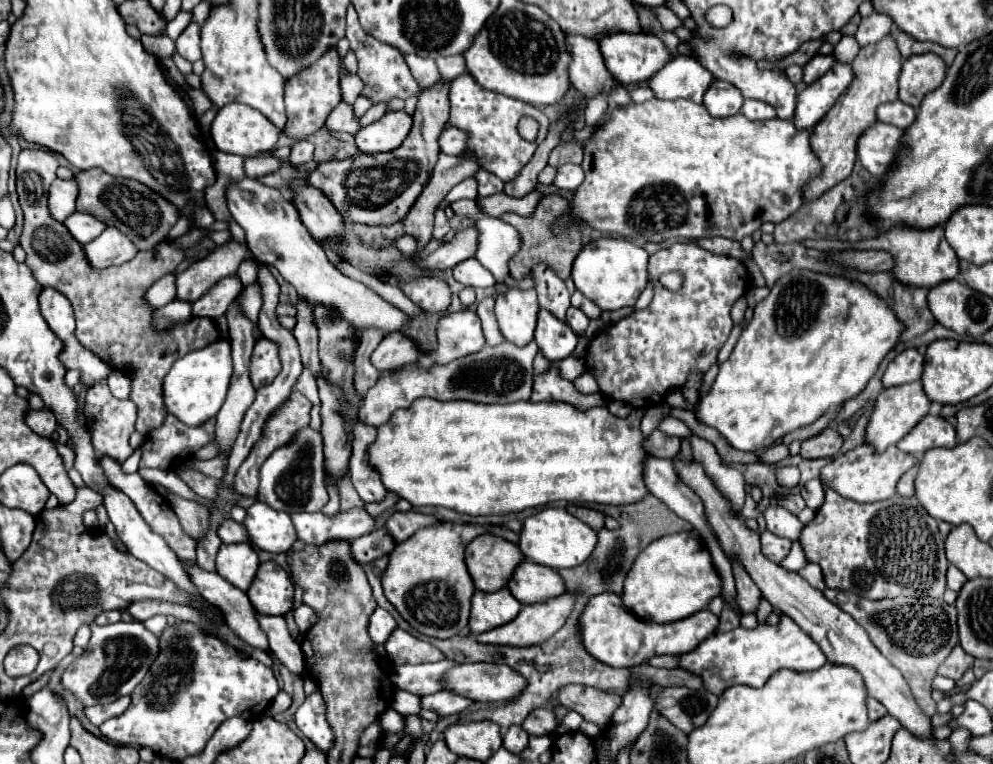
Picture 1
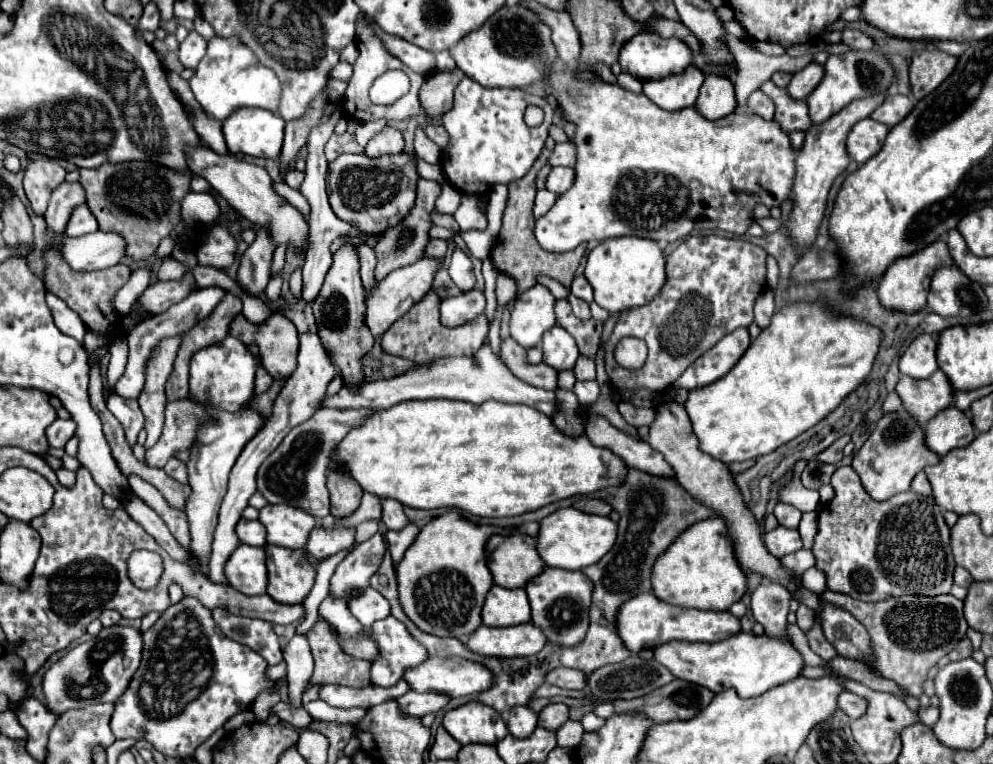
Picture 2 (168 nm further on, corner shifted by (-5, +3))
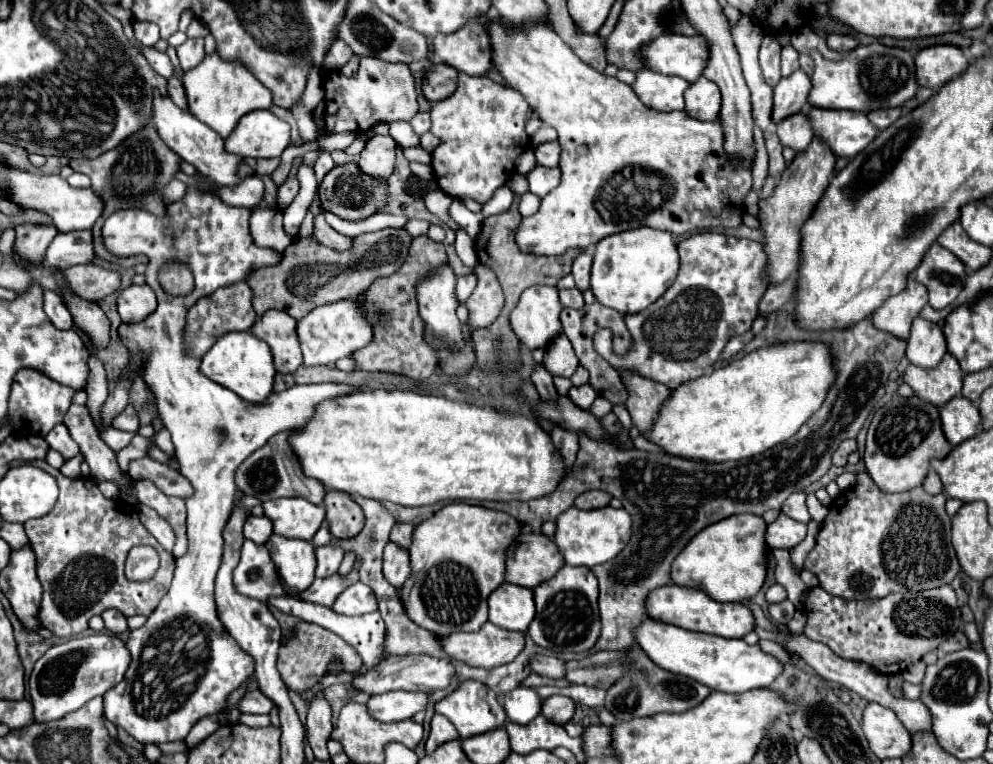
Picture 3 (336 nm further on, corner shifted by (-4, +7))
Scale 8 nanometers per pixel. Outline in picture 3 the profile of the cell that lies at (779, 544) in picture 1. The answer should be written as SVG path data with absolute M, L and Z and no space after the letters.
M780 514L772 524L768 524L766 530L766 544L776 550L776 548L794 548L796 544L800 544L806 536L806 524L796 522L792 518L788 518L786 514Z

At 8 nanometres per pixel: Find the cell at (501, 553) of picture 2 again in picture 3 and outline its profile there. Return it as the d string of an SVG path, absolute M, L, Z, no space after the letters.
M540 532L530 534L530 542L522 542L508 552L506 582L534 588L564 566L558 546Z

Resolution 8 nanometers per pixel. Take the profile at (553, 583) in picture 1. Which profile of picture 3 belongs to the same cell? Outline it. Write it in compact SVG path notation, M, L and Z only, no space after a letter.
M564 566L548 582L534 588L536 618L530 624L530 638L554 654L578 654L592 650L600 638L598 580L586 566Z

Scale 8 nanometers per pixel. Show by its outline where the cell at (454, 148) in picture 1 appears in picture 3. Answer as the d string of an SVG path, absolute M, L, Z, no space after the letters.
M418 112L418 114L410 120L410 124L412 124L414 132L420 136L420 134L424 134L424 132L430 130L430 114L428 114L428 112Z

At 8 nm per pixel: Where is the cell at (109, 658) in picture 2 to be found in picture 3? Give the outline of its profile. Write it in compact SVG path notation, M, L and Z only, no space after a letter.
M92 634L72 638L58 646L52 646L36 664L30 674L30 698L34 706L34 722L52 722L68 712L82 708L88 700L104 696L114 688L130 664L130 652L124 642L110 634Z

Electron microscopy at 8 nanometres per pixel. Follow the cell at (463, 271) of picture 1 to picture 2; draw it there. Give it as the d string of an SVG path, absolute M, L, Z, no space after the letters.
M455 248L453 258L451 258L451 266L449 266L449 274L453 278L453 282L461 288L461 290L471 290L475 286L475 274L473 274L473 264L469 260L469 256Z

